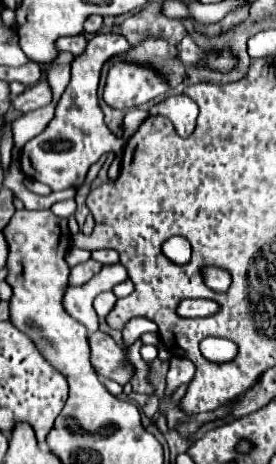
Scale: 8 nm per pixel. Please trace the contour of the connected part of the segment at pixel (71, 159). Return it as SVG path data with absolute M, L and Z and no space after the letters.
M97 33L87 41L87 47L81 55L77 55L71 63L71 81L61 95L55 117L49 121L43 133L33 137L21 149L21 169L35 181L41 181L51 187L51 191L63 191L69 187L79 189L85 181L89 167L107 151L119 155L125 147L123 139L117 139L103 121L103 111L99 107L97 87L99 87L99 73L105 61L115 55L131 51L133 45L123 35L111 33Z

